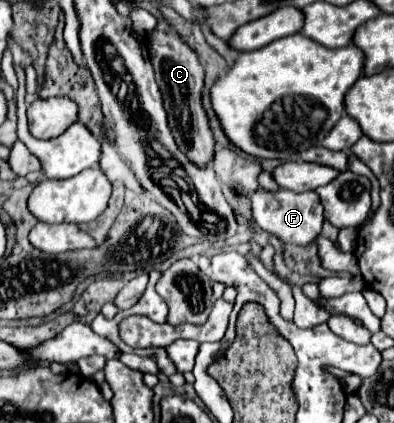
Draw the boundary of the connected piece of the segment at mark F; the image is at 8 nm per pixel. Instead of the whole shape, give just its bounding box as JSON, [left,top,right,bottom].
[251,190,323,246]

